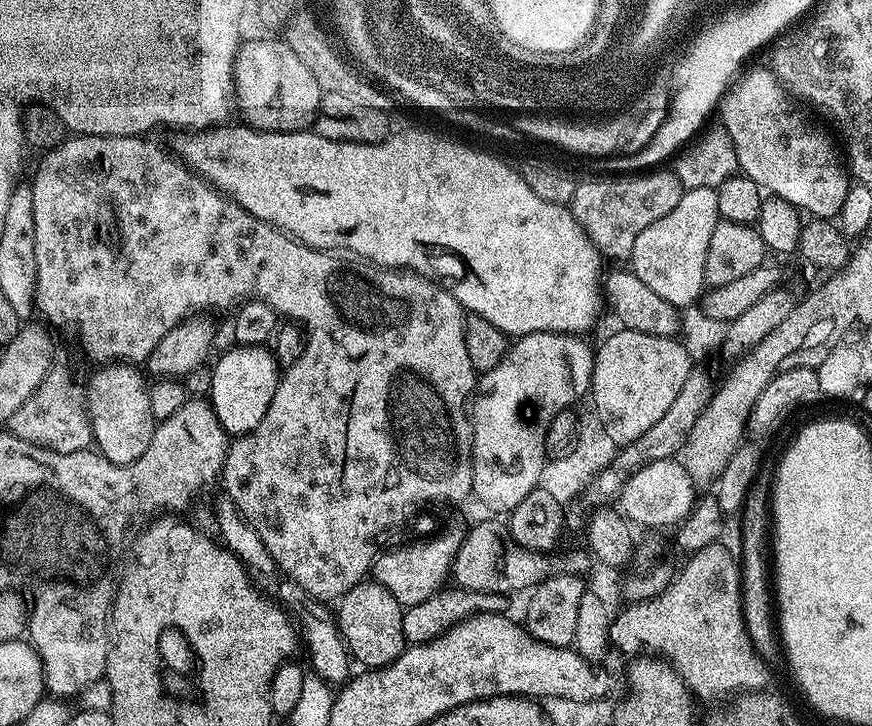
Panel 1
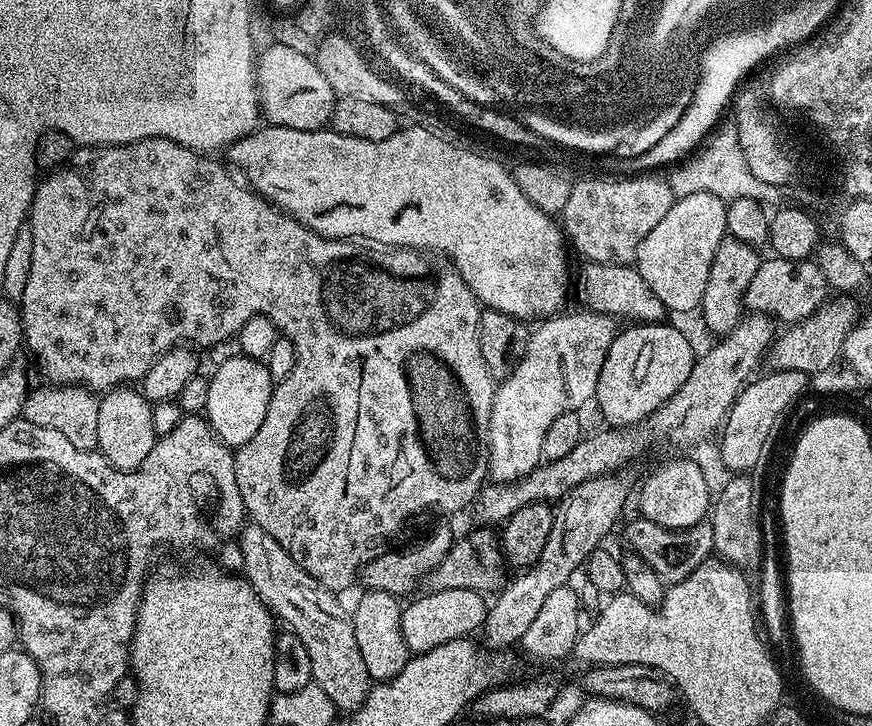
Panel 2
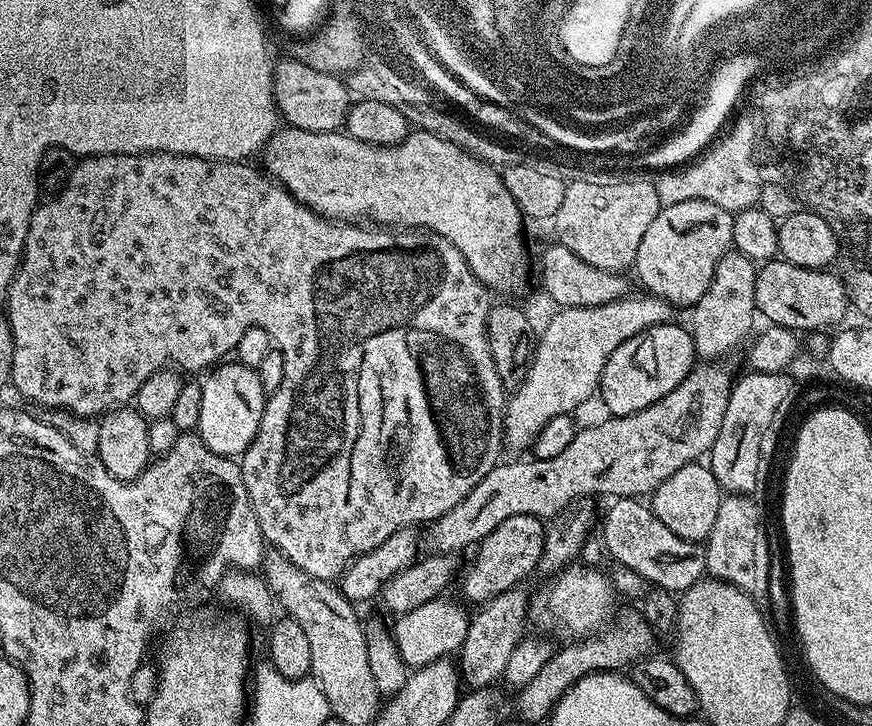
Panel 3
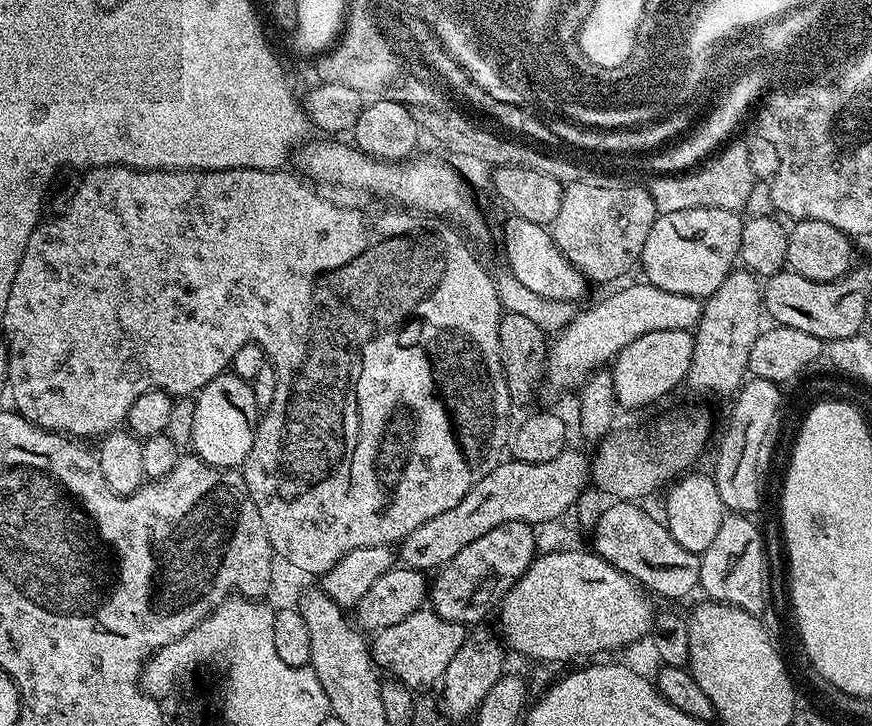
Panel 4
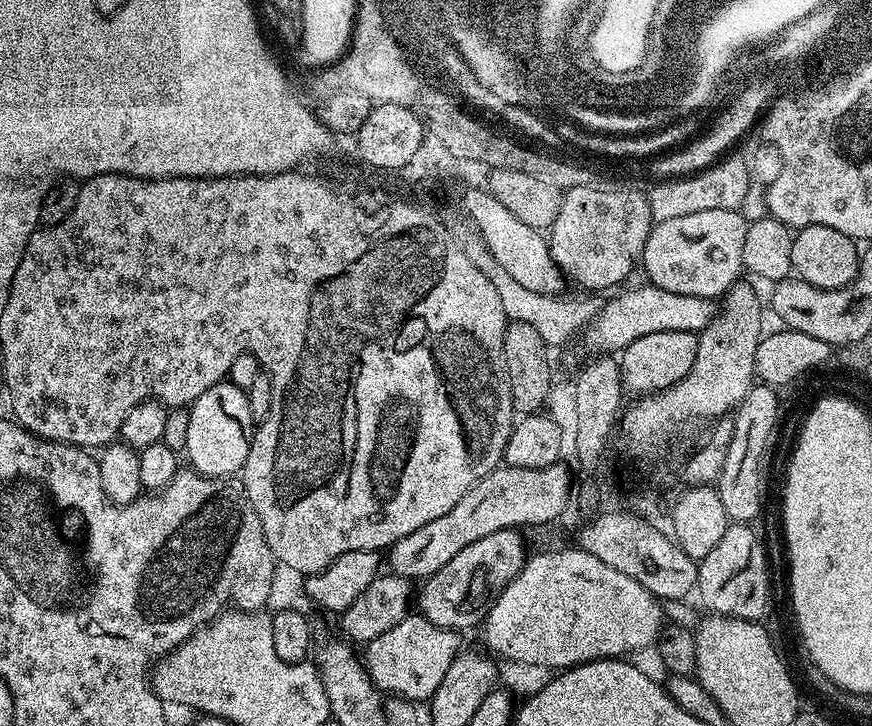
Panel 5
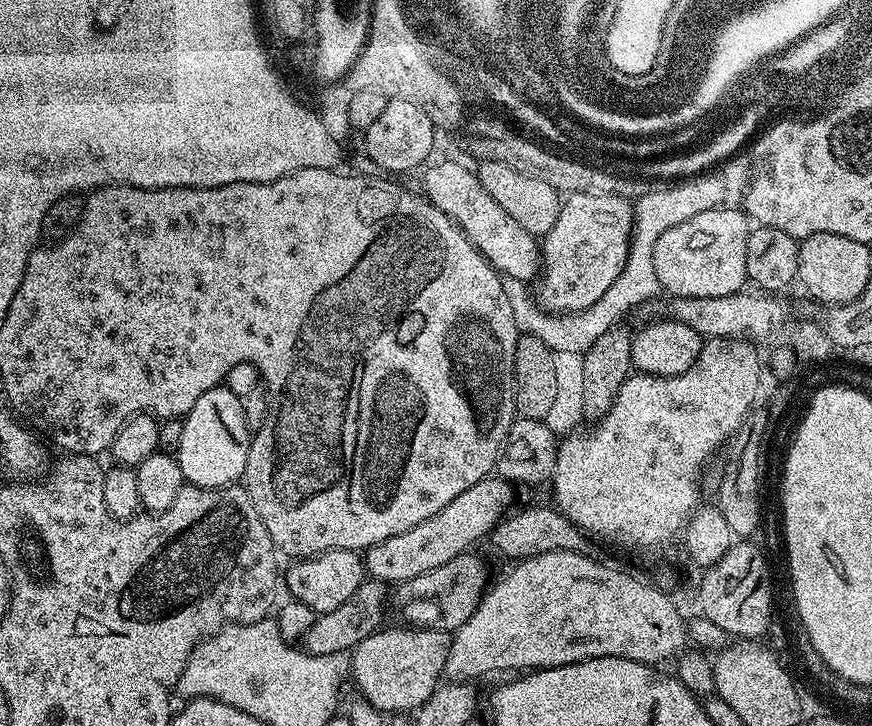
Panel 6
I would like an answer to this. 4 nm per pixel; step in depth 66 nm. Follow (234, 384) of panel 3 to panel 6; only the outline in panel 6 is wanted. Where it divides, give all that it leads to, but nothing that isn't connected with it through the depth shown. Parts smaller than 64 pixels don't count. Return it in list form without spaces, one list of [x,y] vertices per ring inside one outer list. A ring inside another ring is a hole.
[[[227,386],[220,388],[205,387],[204,391],[191,401],[192,408],[183,417],[182,442],[174,453],[182,466],[185,481],[194,488],[227,488],[235,485],[243,477],[246,470],[246,458],[250,443],[250,430],[244,417],[244,401],[232,393]]]

